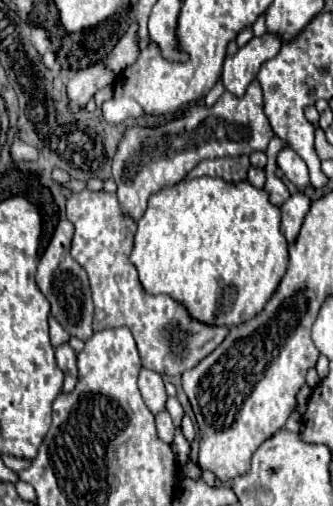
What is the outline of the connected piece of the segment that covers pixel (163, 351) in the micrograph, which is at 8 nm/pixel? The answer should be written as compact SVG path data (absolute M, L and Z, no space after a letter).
M84 189L74 193L68 203L68 219L74 223L72 257L86 269L94 297L94 331L108 327L128 327L134 335L142 365L160 375L182 375L194 369L208 353L212 353L228 335L226 325L204 325L196 321L184 303L168 295L150 295L138 279L138 271L130 261L130 251L136 235L136 221L128 217L118 203L118 197L108 191Z

